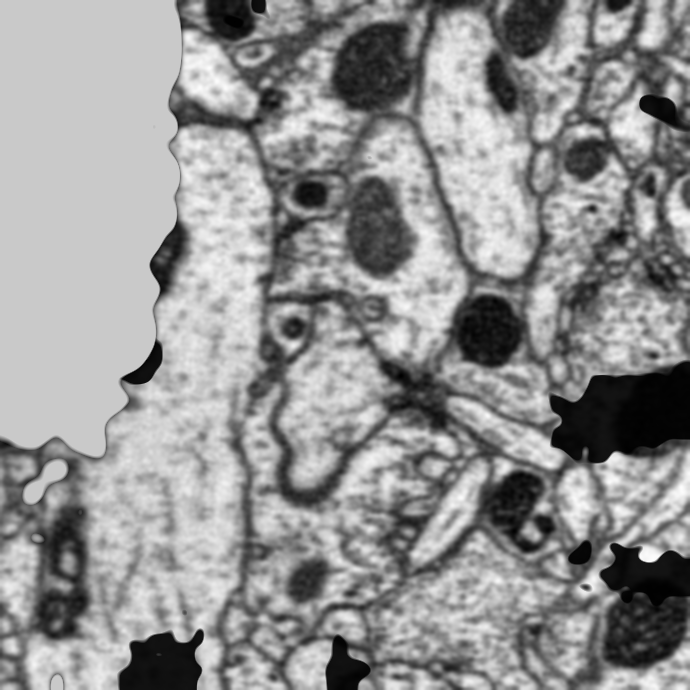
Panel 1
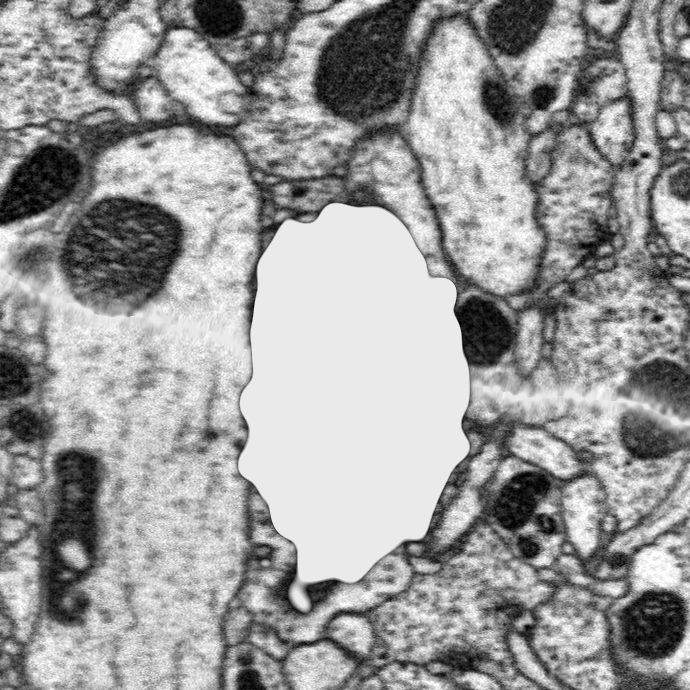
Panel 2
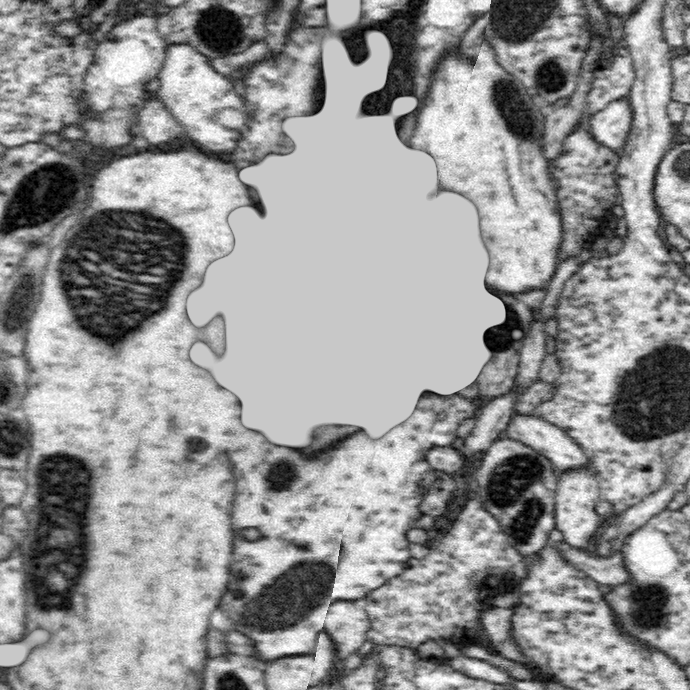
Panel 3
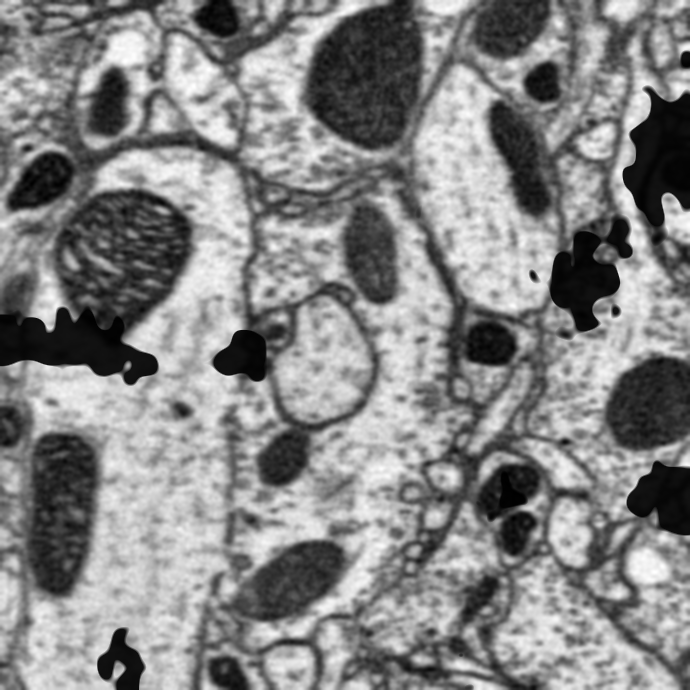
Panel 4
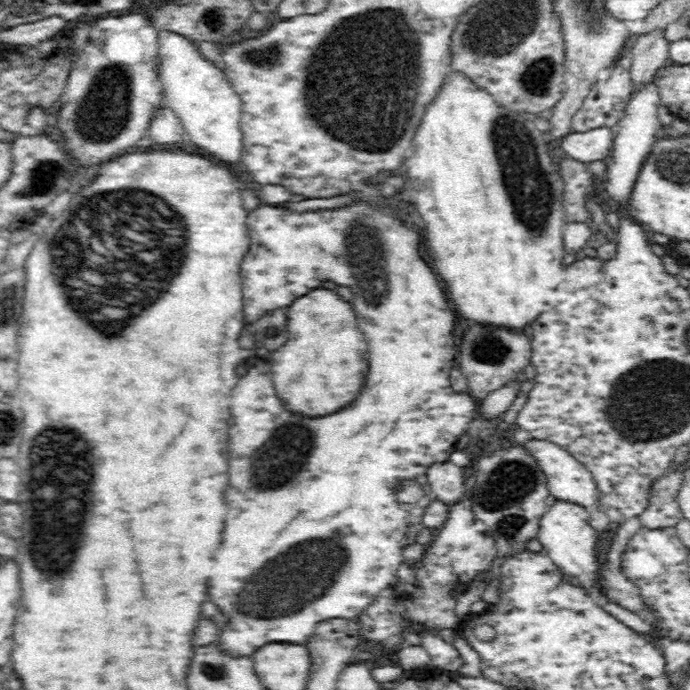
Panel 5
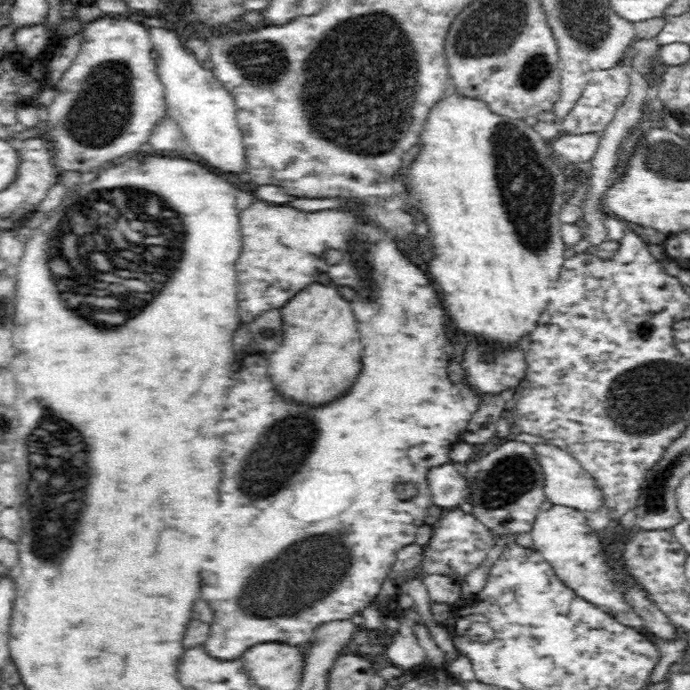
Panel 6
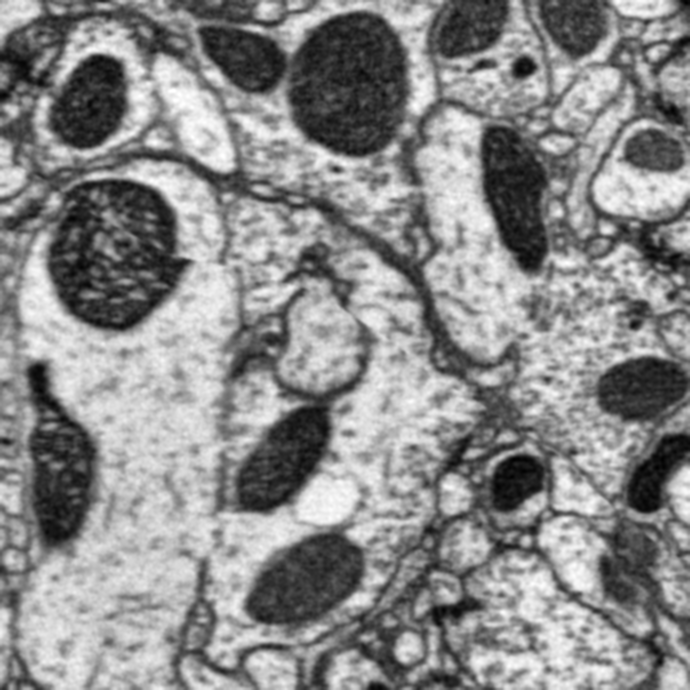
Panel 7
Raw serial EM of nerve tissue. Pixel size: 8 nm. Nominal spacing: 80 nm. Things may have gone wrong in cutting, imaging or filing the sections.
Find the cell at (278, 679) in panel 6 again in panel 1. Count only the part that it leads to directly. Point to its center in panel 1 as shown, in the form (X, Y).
(315, 671)

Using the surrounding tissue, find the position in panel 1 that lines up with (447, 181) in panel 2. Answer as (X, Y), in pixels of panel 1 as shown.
(455, 183)

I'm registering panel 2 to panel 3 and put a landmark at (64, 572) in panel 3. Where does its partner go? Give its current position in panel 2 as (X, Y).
(75, 560)

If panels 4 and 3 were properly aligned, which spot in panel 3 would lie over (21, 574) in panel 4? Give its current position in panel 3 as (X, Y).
(18, 588)

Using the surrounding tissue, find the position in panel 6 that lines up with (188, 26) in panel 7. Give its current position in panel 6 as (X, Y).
(196, 31)

